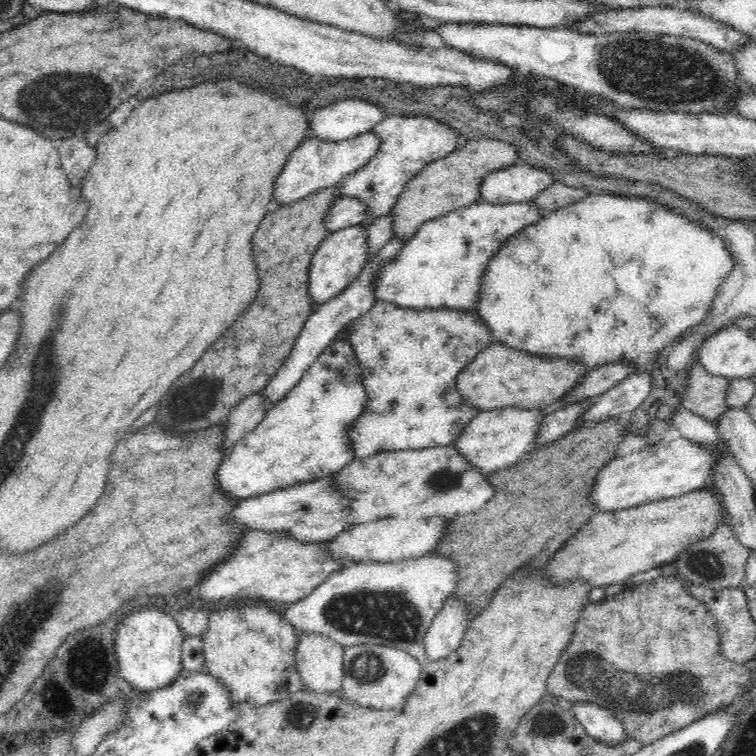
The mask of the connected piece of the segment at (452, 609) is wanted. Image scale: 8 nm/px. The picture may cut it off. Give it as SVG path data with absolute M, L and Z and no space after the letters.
M448 598L424 635L427 662L438 662L450 656L460 646L464 631L476 616L467 610L463 600Z

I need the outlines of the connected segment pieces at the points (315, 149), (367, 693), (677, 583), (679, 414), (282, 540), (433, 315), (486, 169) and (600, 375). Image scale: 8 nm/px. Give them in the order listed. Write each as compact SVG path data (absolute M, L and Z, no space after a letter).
M373 131L340 142L330 142L309 136L287 156L286 164L275 180L274 202L280 207L287 206L317 194L328 186L335 186L346 175L360 170L378 152L380 143Z
M379 644L345 646L343 648L344 680L341 690L346 694L347 699L353 701L355 705L373 710L397 709L406 704L406 698L414 692L418 679L422 676L422 667L423 664L418 662L413 656L391 646Z
M660 575L650 583L641 583L638 586L625 587L617 595L608 597L602 601L589 602L584 605L580 618L574 623L574 634L566 648L559 656L559 661L554 665L548 676L546 684L546 694L550 693L552 697L563 698L571 703L590 702L598 704L601 708L608 710L614 717L623 723L627 735L643 746L648 746L667 734L673 733L684 726L690 726L694 720L704 718L706 714L726 710L730 705L735 703L736 698L745 692L754 678L754 672L750 672L743 664L728 660L719 652L719 634L718 619L709 612L707 606L702 600L694 598L684 585L684 580L678 575L662 576Z
M680 405L675 410L672 424L676 430L681 432L682 438L687 438L692 442L697 442L702 448L712 450L712 448L716 448L716 446L718 446L718 444L722 441L722 438L718 433L718 428L714 422L706 420L701 416L695 415L692 411L686 409L686 407L683 405Z
M246 530L231 553L210 567L193 590L209 604L216 600L258 600L272 607L291 605L310 594L330 574L349 565L348 560L329 558L327 544L298 542L283 532Z
M377 300L360 318L351 322L345 329L343 337L351 344L354 349L355 360L360 367L360 376L362 384L366 389L367 403L362 411L361 417L351 424L349 430L349 444L353 450L354 458L370 458L380 452L392 452L392 450L410 450L434 448L434 446L448 446L452 444L461 430L470 422L471 418L476 416L479 410L475 406L468 404L456 390L455 380L458 373L487 346L493 344L491 341L490 329L486 323L474 311L464 311L462 309L407 309L399 307L383 300Z
M478 134L469 136L458 149L427 164L406 183L398 202L389 213L394 223L393 238L408 239L426 222L478 203L482 194L482 178L492 171L514 165L517 160L516 148L500 138L482 138Z
M618 360L604 364L598 368L588 369L578 384L574 385L562 399L566 405L582 402L586 398L594 400L595 397L608 392L608 389L614 388L619 382L636 371L631 364Z

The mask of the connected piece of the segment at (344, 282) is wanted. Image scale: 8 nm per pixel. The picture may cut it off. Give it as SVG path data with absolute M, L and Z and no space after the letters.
M358 225L328 233L314 251L308 271L309 295L313 302L325 303L338 296L361 273L368 262L365 228Z

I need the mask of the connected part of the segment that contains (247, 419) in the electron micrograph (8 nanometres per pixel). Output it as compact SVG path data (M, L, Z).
M261 390L250 394L237 407L234 407L224 420L222 450L230 448L247 432L254 430L254 427L266 416L268 409L270 408L265 404Z

